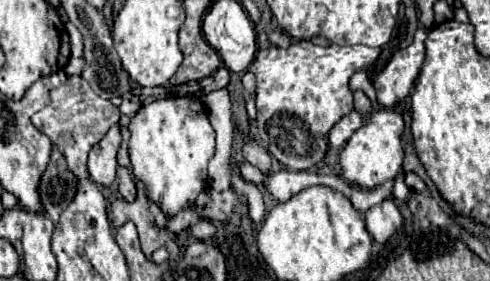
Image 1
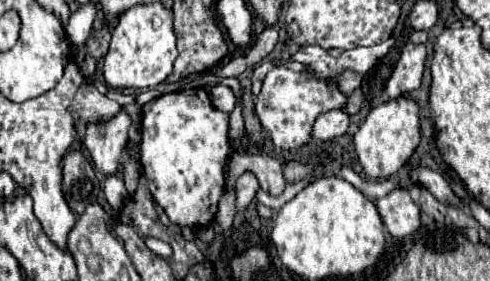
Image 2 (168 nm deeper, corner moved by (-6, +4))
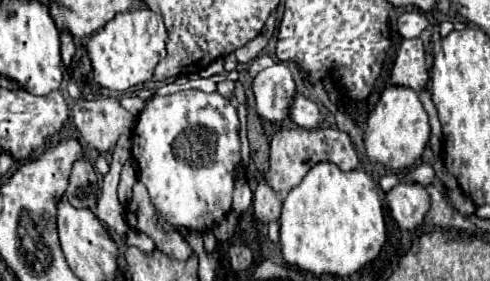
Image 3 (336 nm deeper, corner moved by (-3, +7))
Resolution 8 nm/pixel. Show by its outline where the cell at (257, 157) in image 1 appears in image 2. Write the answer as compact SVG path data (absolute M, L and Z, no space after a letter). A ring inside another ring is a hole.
M232 155L228 161L226 183L236 183L236 179L250 171L256 175L262 191L270 195L282 195L286 179L282 175L282 163L270 155Z

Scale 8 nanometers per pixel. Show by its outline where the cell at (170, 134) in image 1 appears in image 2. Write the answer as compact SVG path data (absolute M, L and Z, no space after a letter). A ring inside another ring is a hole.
M204 89L160 95L142 107L140 165L150 193L168 219L180 227L202 227L214 221L224 191L224 167L232 151L228 115L218 111Z

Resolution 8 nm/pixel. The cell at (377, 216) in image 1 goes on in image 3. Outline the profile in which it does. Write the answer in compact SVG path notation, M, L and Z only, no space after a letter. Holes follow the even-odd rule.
M399 184L387 192L391 216L403 230L419 226L431 208L431 198L421 184Z

